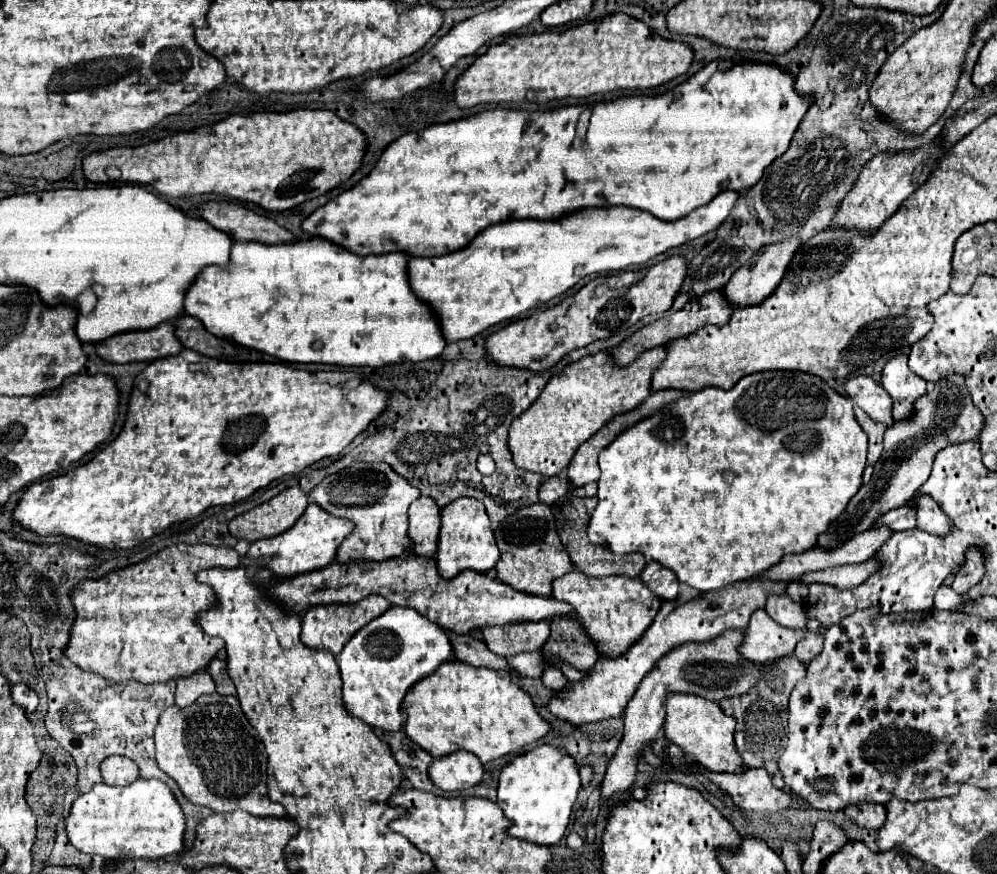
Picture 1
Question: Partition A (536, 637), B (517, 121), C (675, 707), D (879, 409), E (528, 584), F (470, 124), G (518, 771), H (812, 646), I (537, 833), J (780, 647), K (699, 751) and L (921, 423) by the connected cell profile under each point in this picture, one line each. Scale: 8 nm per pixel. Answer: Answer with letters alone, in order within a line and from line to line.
A
B F
C K
D
E
G I
H
J
L

